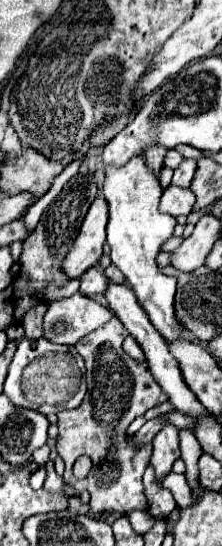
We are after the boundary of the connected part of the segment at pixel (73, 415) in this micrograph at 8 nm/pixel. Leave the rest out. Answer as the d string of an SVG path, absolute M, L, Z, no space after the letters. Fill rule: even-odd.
M113 316L109 320L107 326L83 336L75 348L77 352L83 356L85 366L87 366L87 396L81 402L79 408L69 410L69 412L59 412L59 436L57 436L57 452L59 456L65 460L65 482L75 490L75 496L79 496L81 490L89 490L91 494L91 514L111 514L111 512L119 512L119 514L129 514L133 510L147 510L147 500L143 494L143 472L149 464L151 458L151 444L143 444L143 446L133 446L129 442L129 438L125 436L127 426L137 418L143 416L149 408L161 404L167 400L165 392L159 388L159 384L153 380L153 376L147 370L147 362L133 362L121 348L123 340L127 338L127 330L123 328L123 324ZM87 454L93 460L93 470L89 472L89 476L85 480L75 480L75 476L71 474L73 462Z

